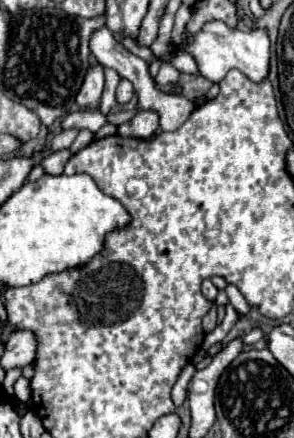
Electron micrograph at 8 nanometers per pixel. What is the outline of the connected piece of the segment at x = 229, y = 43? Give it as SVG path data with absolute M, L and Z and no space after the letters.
M210 20L200 28L200 32L194 34L192 40L184 38L184 52L188 52L196 60L198 72L214 84L218 84L232 68L238 68L254 82L260 82L262 78L268 76L270 40L266 30L242 32L238 28L230 28L222 20Z

